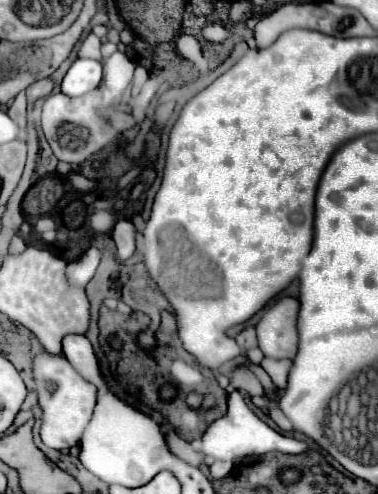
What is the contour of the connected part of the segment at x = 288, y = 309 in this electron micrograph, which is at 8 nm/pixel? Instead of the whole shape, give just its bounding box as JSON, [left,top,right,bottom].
[255,297,297,359]

